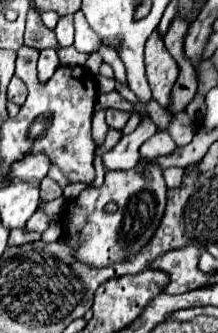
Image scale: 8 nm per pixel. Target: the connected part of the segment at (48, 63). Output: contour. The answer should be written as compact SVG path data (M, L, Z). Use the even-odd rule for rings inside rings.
M43 49L43 51L41 51L41 57L39 57L39 65L37 65L41 81L47 81L47 79L55 73L57 67L59 67L57 51L55 51L55 49Z

